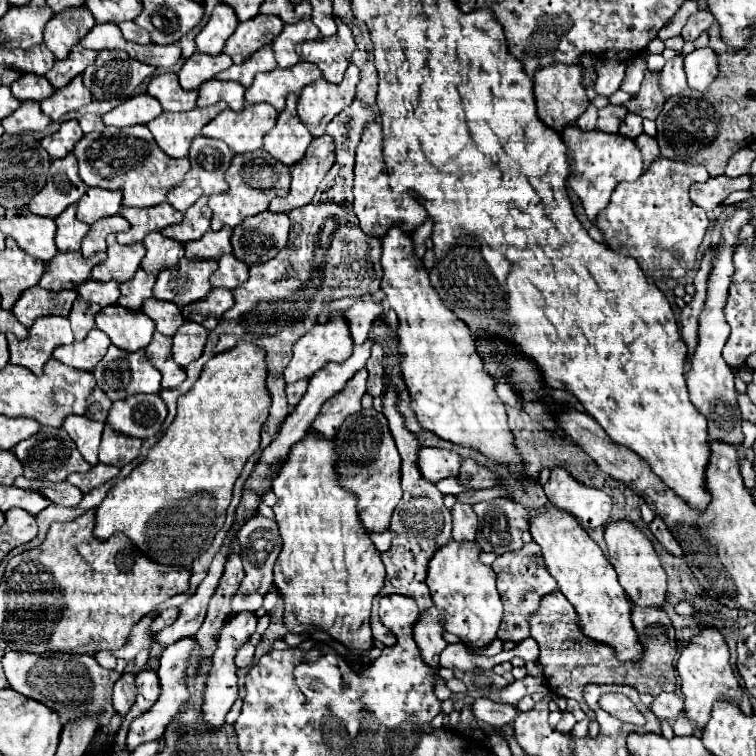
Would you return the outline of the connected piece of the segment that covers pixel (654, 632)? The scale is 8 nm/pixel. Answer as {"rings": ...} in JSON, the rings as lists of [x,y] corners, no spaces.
{"rings":[[[555,590],[543,598],[539,606],[539,614],[531,618],[531,638],[541,646],[539,662],[543,666],[543,674],[547,686],[553,694],[563,698],[575,698],[589,720],[595,720],[595,712],[583,700],[583,688],[587,684],[631,684],[637,692],[647,692],[657,696],[659,692],[675,692],[677,676],[675,676],[675,628],[663,608],[639,608],[633,606],[631,612],[633,626],[637,634],[643,638],[645,656],[639,662],[619,662],[609,646],[591,642],[585,638],[575,622],[573,606]]]}

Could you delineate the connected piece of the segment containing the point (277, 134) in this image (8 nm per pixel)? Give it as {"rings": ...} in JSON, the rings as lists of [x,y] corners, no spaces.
{"rings":[[[289,94],[287,106],[279,114],[275,128],[263,140],[263,144],[265,144],[263,148],[273,158],[279,158],[287,166],[297,164],[305,156],[305,152],[313,140],[311,132],[299,120],[295,106],[297,106],[297,94]]]}

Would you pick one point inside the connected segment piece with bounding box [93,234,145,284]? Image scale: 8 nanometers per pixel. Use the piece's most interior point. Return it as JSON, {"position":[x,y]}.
{"position":[122,261]}

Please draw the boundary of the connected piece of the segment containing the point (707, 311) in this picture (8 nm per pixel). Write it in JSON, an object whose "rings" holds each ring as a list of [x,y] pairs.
{"rings":[[[727,218],[727,222],[721,228],[721,240],[717,244],[717,252],[713,258],[713,270],[707,278],[707,300],[703,314],[699,316],[699,342],[695,352],[691,354],[691,368],[687,372],[687,388],[691,402],[699,408],[703,416],[707,416],[709,422],[709,438],[711,440],[723,440],[727,444],[737,446],[743,440],[741,432],[741,410],[737,404],[737,392],[735,392],[735,374],[721,358],[721,350],[729,338],[729,324],[725,320],[723,308],[727,304],[729,284],[733,276],[733,252],[739,244],[739,230],[747,224],[747,220],[733,220]]]}

